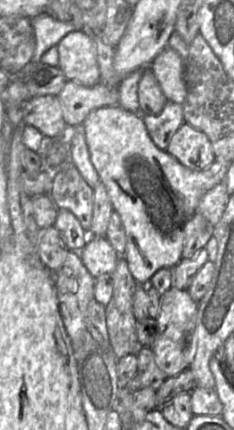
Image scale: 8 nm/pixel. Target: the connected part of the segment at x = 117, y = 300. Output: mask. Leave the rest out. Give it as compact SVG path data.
M120 257L112 272L113 295L105 306L106 325L111 350L120 359L128 354L138 354L141 347L136 333L133 313L133 295L138 283L133 278L127 261Z

